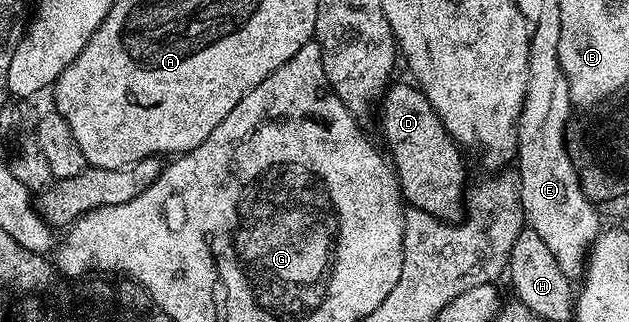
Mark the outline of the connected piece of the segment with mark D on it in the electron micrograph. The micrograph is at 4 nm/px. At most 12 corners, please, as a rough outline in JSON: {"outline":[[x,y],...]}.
{"outline":[[415,84],[379,99],[403,201],[446,222],[466,202],[461,147]]}

